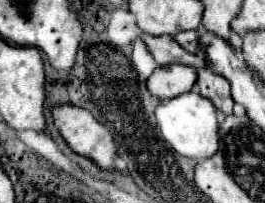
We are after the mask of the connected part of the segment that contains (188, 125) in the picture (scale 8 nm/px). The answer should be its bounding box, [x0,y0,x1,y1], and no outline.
[156,92,218,160]

